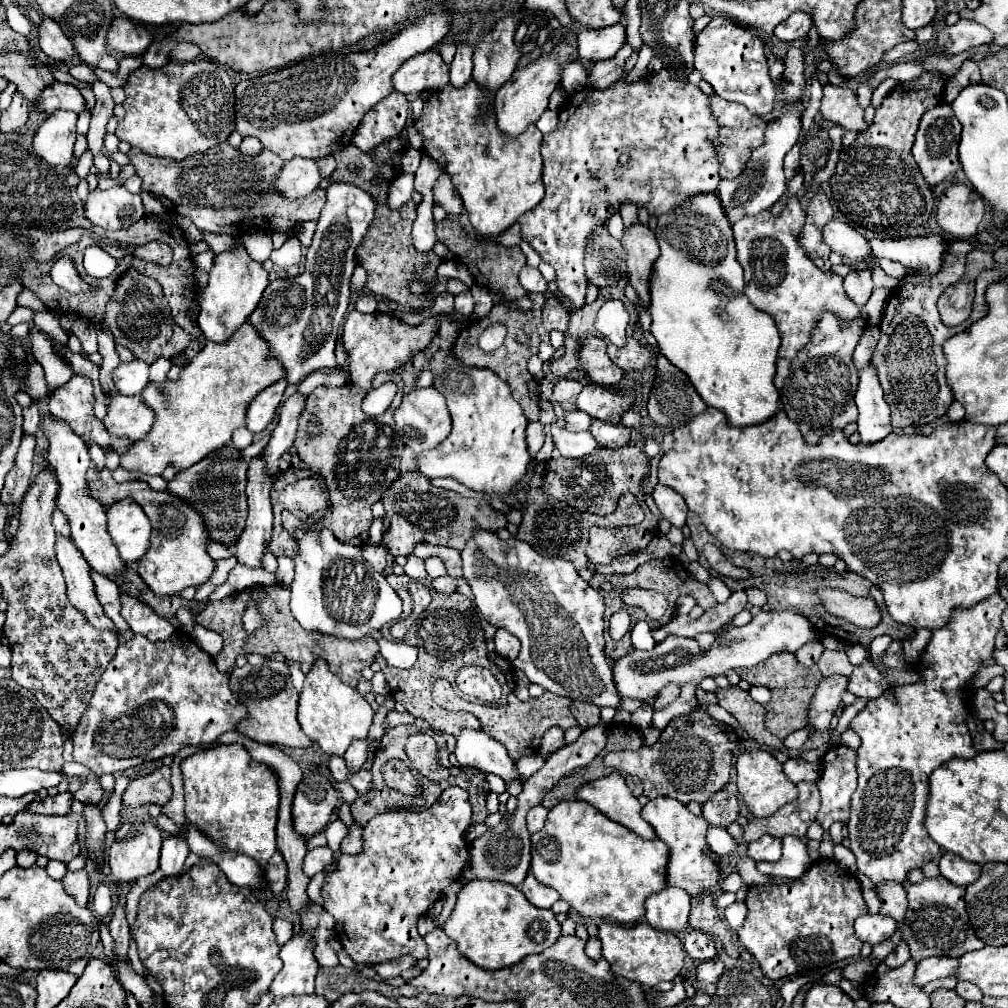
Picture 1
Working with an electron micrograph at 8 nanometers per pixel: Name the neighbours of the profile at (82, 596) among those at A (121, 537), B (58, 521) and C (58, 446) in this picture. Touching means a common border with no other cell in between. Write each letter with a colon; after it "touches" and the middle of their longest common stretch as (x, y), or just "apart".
A: apart
B: touches (64, 537)
C: touches (82, 554)

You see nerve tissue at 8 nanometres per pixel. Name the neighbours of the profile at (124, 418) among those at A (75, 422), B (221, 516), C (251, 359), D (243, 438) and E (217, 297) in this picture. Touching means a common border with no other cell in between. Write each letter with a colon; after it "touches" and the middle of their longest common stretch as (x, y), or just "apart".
A: touches (115, 434)
B: apart
C: touches (154, 418)
D: apart
E: apart

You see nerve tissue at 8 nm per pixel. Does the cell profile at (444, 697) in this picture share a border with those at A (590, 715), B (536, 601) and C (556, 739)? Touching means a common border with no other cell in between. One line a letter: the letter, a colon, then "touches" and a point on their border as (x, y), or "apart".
A: touches (573, 714)
B: touches (559, 694)
C: touches (546, 731)

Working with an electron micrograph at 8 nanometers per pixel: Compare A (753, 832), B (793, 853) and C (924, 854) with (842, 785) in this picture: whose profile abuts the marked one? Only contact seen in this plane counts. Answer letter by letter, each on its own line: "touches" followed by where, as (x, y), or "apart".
A: touches (820, 799)
B: apart
C: touches (854, 789)

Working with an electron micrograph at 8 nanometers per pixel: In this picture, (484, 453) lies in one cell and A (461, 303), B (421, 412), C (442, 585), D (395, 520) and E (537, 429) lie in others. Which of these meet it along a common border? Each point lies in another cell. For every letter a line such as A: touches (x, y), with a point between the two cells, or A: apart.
A: apart
B: touches (450, 418)
C: apart
D: touches (424, 474)
E: touches (526, 441)

